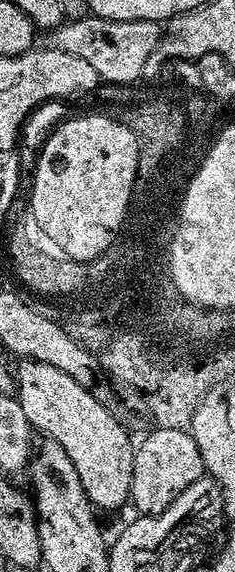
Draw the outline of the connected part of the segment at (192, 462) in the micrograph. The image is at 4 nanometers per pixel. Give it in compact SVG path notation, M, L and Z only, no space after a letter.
M155 427L153 431L142 441L137 441L132 462L132 490L129 503L134 504L135 513L143 516L155 516L168 510L168 506L172 506L172 502L176 502L176 498L180 498L180 494L184 494L184 490L192 486L192 482L203 479L204 476L200 446L196 446L194 437L185 427Z

